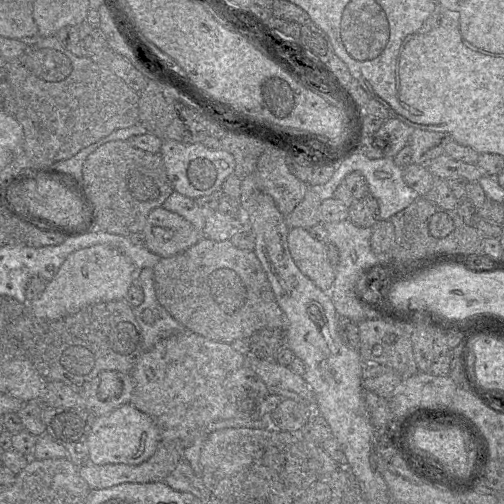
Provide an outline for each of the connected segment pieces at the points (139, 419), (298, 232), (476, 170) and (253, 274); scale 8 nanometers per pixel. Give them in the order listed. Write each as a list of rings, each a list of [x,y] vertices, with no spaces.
[[[127,403],[109,414],[96,416],[87,438],[88,462],[97,465],[138,465],[154,454],[160,440],[160,433],[153,419],[131,403]]]
[[[301,227],[289,229],[287,244],[301,272],[321,290],[329,293],[335,280],[335,267],[328,258],[326,244]]]
[[[447,154],[438,156],[423,165],[435,178],[448,180],[451,178],[464,178],[471,181],[479,181],[485,174],[477,164],[469,164],[454,159]]]
[[[202,237],[186,251],[161,258],[153,267],[153,272],[158,302],[185,330],[228,344],[237,339],[249,339],[253,333],[264,328],[282,329],[285,334],[285,315],[277,304],[260,261],[253,251],[241,250],[230,240],[214,241]]]

